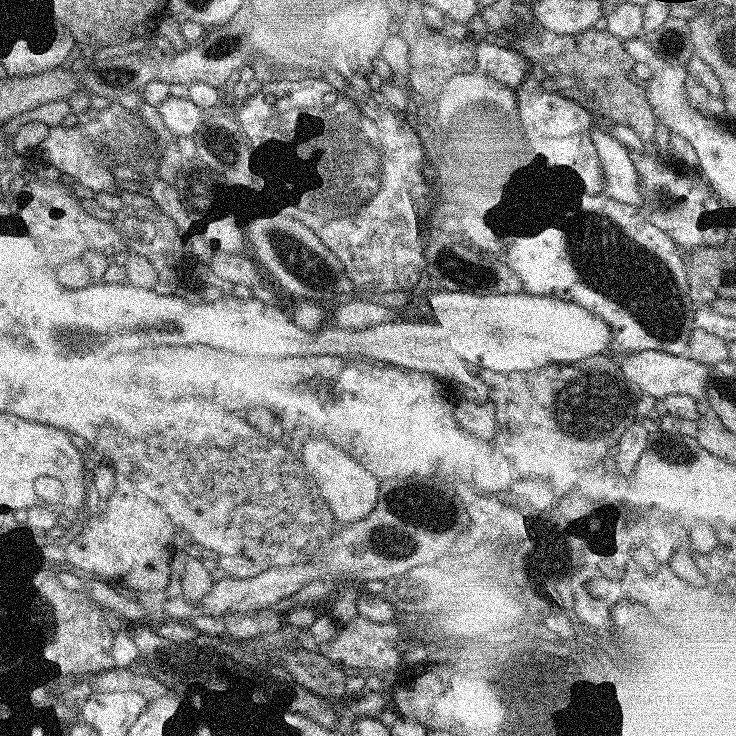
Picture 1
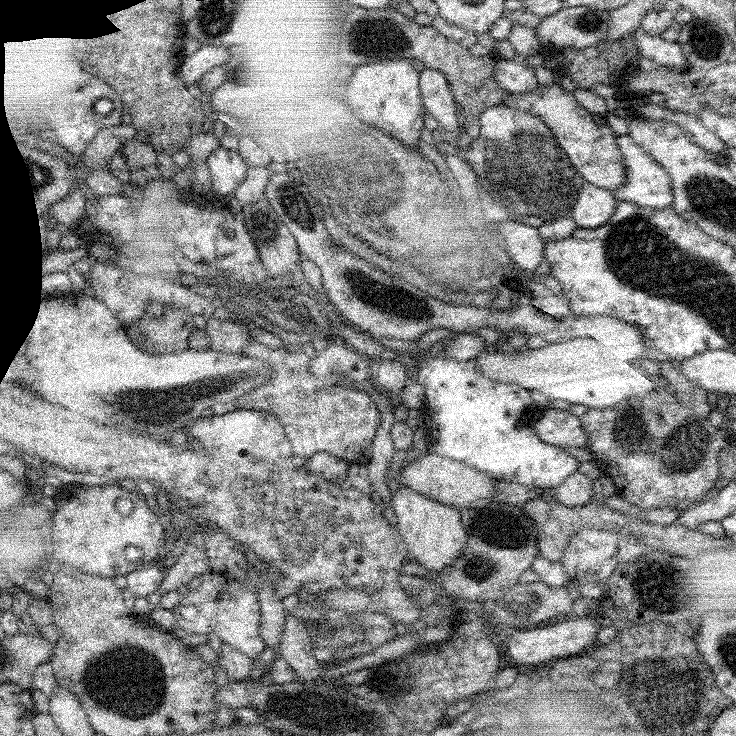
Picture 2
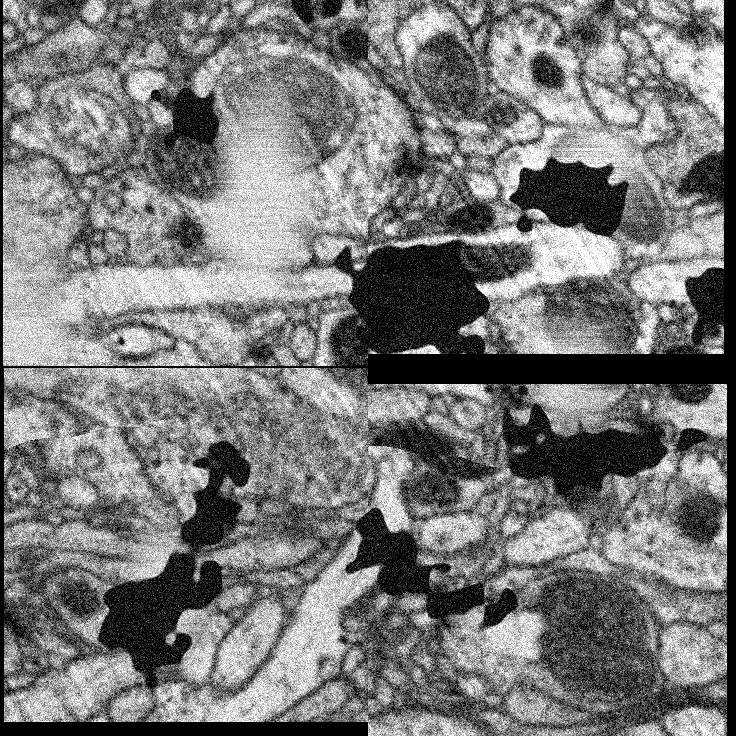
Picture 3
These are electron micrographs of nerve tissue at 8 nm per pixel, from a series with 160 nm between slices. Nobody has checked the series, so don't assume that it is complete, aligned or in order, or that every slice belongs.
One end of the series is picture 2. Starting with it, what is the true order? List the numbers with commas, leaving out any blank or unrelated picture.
2, 1, 3

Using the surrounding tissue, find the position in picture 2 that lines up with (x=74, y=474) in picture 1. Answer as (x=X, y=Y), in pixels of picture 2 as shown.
(x=161, y=537)

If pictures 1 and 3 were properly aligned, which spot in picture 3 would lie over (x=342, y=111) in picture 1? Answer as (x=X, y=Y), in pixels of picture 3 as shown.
(x=295, y=55)

